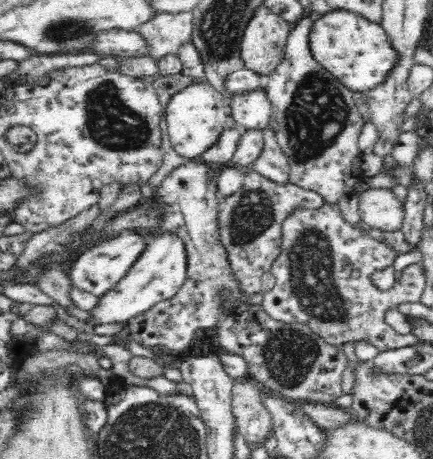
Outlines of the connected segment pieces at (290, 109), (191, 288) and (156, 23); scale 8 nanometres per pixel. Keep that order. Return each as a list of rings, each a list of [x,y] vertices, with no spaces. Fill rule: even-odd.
[[[309,14],[295,23],[287,40],[286,54],[280,65],[268,76],[270,82],[265,88],[265,96],[271,103],[271,118],[268,129],[274,132],[278,147],[289,164],[291,183],[314,190],[325,196],[326,202],[338,202],[341,196],[349,194],[361,184],[361,162],[358,155],[358,138],[367,117],[354,92],[343,86],[314,59],[310,46],[310,33],[313,31],[314,15]]]
[[[197,159],[187,160],[185,164],[185,166],[174,169],[161,182],[160,186],[155,189],[154,195],[158,201],[164,201],[166,205],[170,205],[170,216],[166,220],[166,224],[162,224],[156,231],[140,233],[150,233],[150,236],[153,236],[164,232],[164,230],[169,230],[170,232],[179,234],[186,241],[189,252],[188,278],[172,298],[157,302],[152,308],[146,310],[146,312],[134,314],[134,316],[130,316],[127,320],[130,327],[130,337],[142,344],[142,346],[166,346],[166,348],[177,352],[187,352],[196,330],[209,329],[218,325],[221,319],[218,318],[218,305],[216,305],[218,301],[216,301],[216,296],[218,296],[220,286],[224,286],[225,284],[225,286],[229,286],[233,290],[235,296],[241,295],[238,289],[236,289],[234,281],[230,278],[230,267],[226,264],[226,251],[222,250],[222,246],[217,240],[218,227],[216,227],[215,217],[220,196],[215,185],[212,184],[212,180],[208,177],[207,171],[209,167],[205,163],[199,164]]]
[[[159,11],[156,18],[139,28],[151,44],[151,56],[159,60],[166,54],[177,54],[184,44],[192,41],[193,11],[178,14]]]

